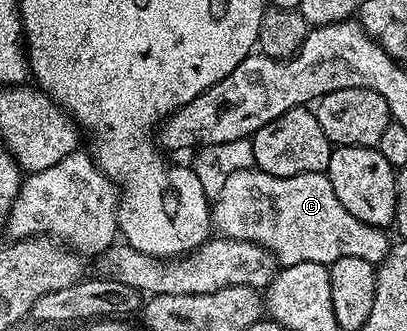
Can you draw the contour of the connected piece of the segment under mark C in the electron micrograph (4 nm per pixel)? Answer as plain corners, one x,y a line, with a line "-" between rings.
251,168
234,171
222,187
222,191
211,202
212,229
221,237
234,241
249,241
259,245
275,257
281,266
294,263
322,263
331,267
343,257
361,257
373,263
379,263
388,255
390,240
384,229
362,223
338,203
334,187
327,173
307,173
306,175
266,175
261,169

